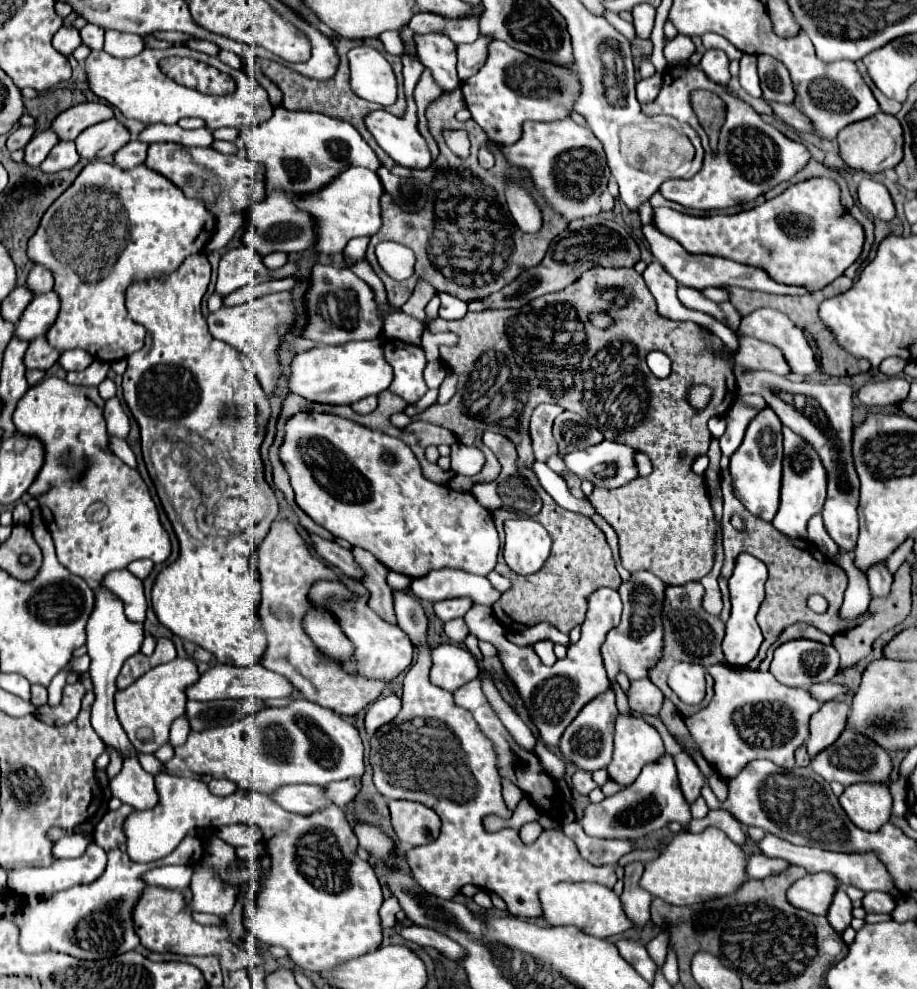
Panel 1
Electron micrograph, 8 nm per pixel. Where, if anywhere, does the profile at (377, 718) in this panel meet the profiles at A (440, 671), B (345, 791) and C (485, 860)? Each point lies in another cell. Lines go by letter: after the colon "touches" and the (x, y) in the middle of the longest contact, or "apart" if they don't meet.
A: apart
B: apart
C: touches (390, 720)

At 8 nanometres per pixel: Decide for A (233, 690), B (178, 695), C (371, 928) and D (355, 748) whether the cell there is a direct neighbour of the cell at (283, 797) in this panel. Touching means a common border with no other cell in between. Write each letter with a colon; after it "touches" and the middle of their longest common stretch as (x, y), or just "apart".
A: apart
B: apart
C: touches (296, 812)
D: touches (294, 784)

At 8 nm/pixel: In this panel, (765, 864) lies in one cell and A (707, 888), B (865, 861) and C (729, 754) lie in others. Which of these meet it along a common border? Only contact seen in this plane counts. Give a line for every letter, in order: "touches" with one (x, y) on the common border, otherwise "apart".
A: touches (746, 871)
B: touches (779, 858)
C: apart

